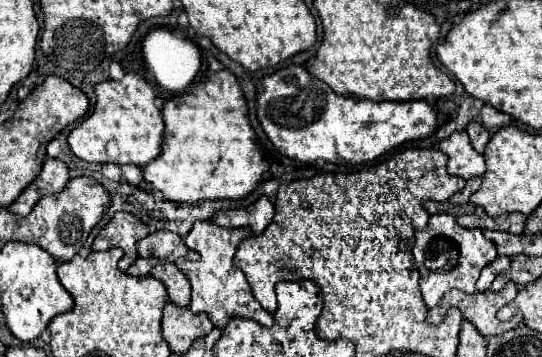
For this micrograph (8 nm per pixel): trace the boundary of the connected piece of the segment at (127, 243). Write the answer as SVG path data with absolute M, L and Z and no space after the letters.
M117 212L97 234L93 250L109 250L119 246L125 254L119 260L119 268L127 270L137 260L137 242L149 234L149 226L127 212Z

